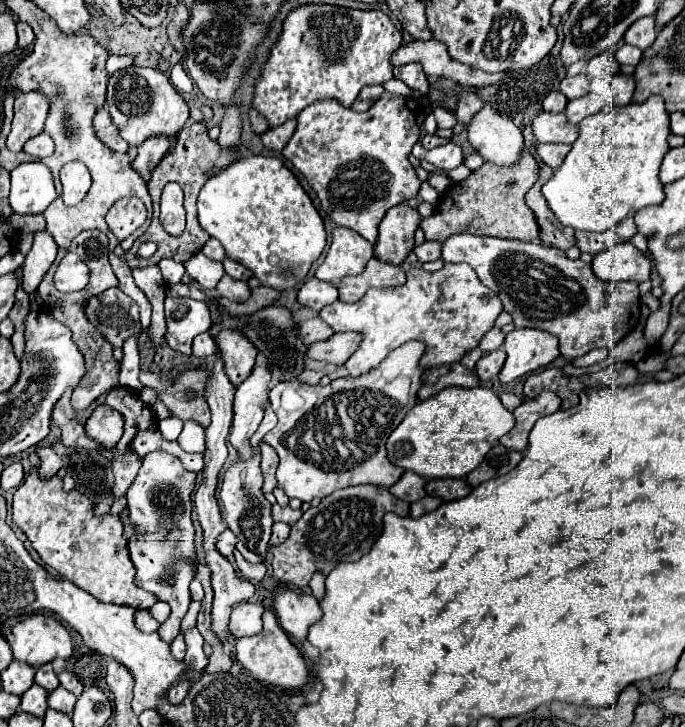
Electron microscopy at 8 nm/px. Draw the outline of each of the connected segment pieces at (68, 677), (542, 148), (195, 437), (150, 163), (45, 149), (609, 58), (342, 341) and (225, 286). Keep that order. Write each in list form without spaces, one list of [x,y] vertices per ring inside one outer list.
[[[62,672],[62,674],[58,674],[58,678],[60,678],[60,684],[62,684],[68,692],[72,692],[74,696],[80,696],[80,694],[82,694],[82,684],[78,682],[78,678],[76,678],[72,672]]]
[[[538,144],[536,152],[544,164],[548,164],[550,168],[558,168],[562,164],[562,160],[566,158],[566,154],[570,152],[570,146],[566,146],[566,144]]]
[[[188,422],[188,426],[184,426],[182,432],[182,443],[178,443],[180,447],[188,453],[204,453],[204,444],[206,444],[206,436],[204,436],[204,428],[198,426],[196,422]]]
[[[152,136],[148,138],[142,146],[138,146],[138,156],[134,158],[132,166],[138,170],[138,174],[148,182],[152,168],[162,160],[166,150],[170,148],[170,138],[168,136]]]
[[[41,133],[29,139],[24,145],[23,151],[36,159],[42,159],[54,152],[54,142],[52,142],[52,138],[48,134]]]
[[[604,52],[604,54],[598,54],[590,60],[586,76],[600,78],[600,76],[614,76],[618,72],[620,72],[620,64],[618,64],[616,56],[612,52]]]
[[[342,332],[322,344],[316,342],[314,346],[308,346],[308,358],[342,366],[354,354],[354,350],[358,350],[360,342],[362,342],[360,332]]]
[[[224,276],[218,286],[216,286],[216,292],[222,296],[222,298],[228,298],[228,300],[234,300],[234,302],[246,302],[250,298],[250,288],[246,282],[238,282],[230,276]]]

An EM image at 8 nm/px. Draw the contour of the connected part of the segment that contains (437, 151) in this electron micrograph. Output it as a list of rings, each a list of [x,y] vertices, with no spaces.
[[[418,141],[418,144],[412,148],[412,154],[416,158],[426,158],[430,164],[434,164],[436,168],[442,168],[442,170],[456,168],[464,160],[462,148],[458,144],[454,144],[454,142],[448,142],[446,146],[438,146],[434,150],[424,150],[424,146]]]

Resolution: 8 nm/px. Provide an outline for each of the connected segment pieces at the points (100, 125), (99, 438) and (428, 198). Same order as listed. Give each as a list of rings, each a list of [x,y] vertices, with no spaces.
[[[100,108],[96,114],[94,114],[94,120],[92,120],[92,126],[96,130],[96,136],[114,152],[126,152],[128,150],[128,144],[118,136],[118,130],[116,126],[112,124],[112,118],[108,114],[108,110]]]
[[[102,404],[98,408],[94,408],[92,416],[86,422],[86,432],[90,438],[94,438],[98,444],[102,444],[104,448],[114,448],[118,444],[118,440],[122,438],[122,414],[118,414],[114,408]]]
[[[428,182],[422,183],[418,193],[424,201],[434,206],[437,206],[440,202],[440,194]]]

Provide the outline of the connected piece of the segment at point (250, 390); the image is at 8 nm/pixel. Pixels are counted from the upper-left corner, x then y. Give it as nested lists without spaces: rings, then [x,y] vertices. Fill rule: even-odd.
[[[256,364],[250,378],[236,388],[234,420],[228,442],[232,444],[232,448],[236,448],[242,460],[250,460],[254,456],[250,438],[262,422],[262,402],[268,402],[270,380],[272,378],[268,366]]]

